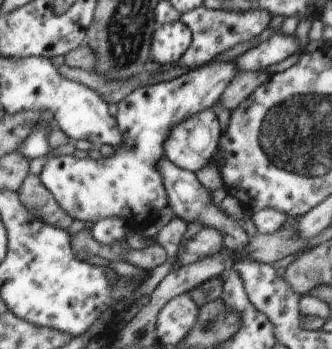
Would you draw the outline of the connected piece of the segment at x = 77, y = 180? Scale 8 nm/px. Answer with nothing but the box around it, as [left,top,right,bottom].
[39,60,239,237]

